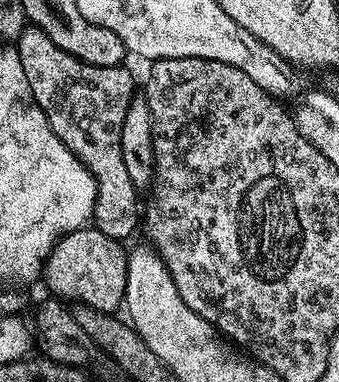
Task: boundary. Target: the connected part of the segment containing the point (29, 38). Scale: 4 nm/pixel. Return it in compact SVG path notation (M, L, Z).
M34 25L24 27L19 34L17 50L29 89L33 89L33 97L37 105L41 105L53 133L61 137L63 144L85 164L95 179L94 226L111 239L127 241L139 223L141 227L141 192L133 185L121 158L121 125L125 125L125 115L137 95L134 77L116 65L98 67L81 62L53 45L49 36Z

